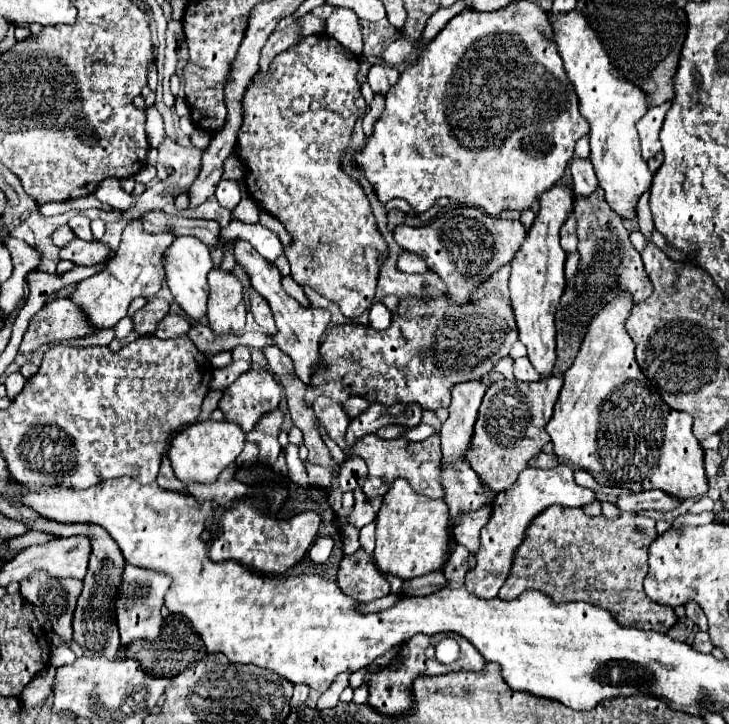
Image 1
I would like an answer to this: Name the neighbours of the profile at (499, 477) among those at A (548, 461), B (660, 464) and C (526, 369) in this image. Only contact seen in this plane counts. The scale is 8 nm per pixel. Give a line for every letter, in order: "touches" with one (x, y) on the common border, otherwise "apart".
A: touches (533, 458)
B: touches (553, 410)
C: touches (527, 381)

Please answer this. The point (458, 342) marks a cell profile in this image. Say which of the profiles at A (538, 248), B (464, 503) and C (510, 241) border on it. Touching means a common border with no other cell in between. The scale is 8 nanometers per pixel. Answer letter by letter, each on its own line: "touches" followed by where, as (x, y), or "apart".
A: touches (514, 317)
B: touches (457, 384)
C: touches (454, 301)

